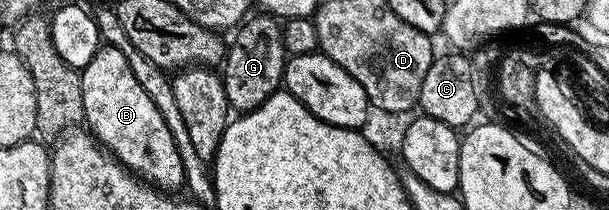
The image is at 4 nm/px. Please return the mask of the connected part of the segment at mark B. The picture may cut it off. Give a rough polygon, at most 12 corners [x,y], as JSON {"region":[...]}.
{"region":[[124,51],[80,70],[88,132],[142,181],[177,191],[177,141]]}

